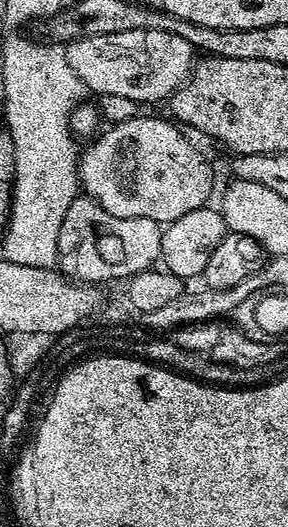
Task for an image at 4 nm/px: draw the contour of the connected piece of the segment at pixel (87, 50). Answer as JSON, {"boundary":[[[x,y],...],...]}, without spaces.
{"boundary":[[[116,31],[116,35],[92,35],[79,37],[65,46],[68,63],[76,75],[80,75],[82,84],[91,94],[102,97],[124,95],[139,103],[145,101],[166,101],[173,98],[174,92],[190,80],[196,64],[196,51],[180,35],[168,35],[168,31]]]}

